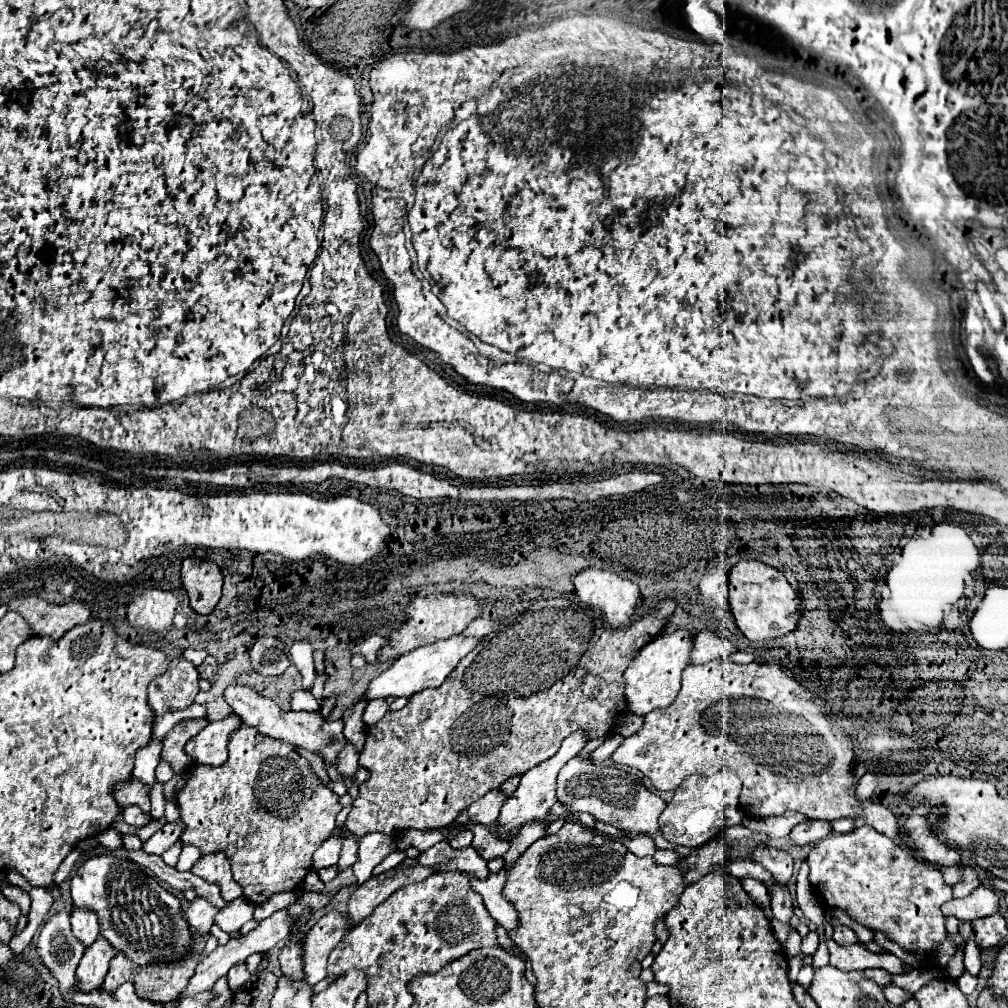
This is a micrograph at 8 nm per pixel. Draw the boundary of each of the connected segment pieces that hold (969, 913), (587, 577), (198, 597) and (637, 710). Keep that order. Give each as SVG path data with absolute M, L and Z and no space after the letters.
M978 886L966 898L946 902L942 906L942 912L944 916L954 916L958 920L976 920L996 914L998 906L1000 906L998 894L988 886Z
M588 568L578 572L574 578L578 598L604 612L608 628L620 628L634 616L640 600L640 590L634 582L620 578L614 572Z
M186 558L182 562L182 586L188 592L190 608L198 614L210 614L220 600L222 574L214 562Z
M676 630L668 636L658 636L656 640L648 642L640 654L630 660L624 678L626 678L626 702L630 712L638 716L646 716L652 710L668 708L680 692L680 674L690 664L690 650L692 650L692 636L688 630Z

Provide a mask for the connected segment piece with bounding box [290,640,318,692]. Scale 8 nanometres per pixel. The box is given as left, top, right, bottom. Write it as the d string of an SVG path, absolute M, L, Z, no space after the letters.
M302 640L302 642L296 642L292 648L290 648L290 656L292 656L292 662L296 664L296 668L302 672L304 680L302 680L302 686L306 692L312 692L312 684L318 676L316 668L314 668L314 648L310 642Z

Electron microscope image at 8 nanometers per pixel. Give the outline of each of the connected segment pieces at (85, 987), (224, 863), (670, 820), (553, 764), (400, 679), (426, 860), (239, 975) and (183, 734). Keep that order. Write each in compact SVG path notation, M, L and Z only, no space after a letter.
M98 936L96 942L84 950L84 956L76 968L78 988L82 992L94 992L96 988L100 988L106 978L106 972L110 968L110 960L114 956L116 956L116 952L108 944L108 940Z
M214 852L214 854L202 856L192 866L192 872L198 874L200 878L204 878L206 882L218 884L222 890L222 898L226 898L226 902L242 896L242 888L240 888L240 884L234 882L232 872L230 872L230 860L224 852Z
M722 768L714 776L700 776L700 774L688 776L688 780L680 784L680 788L674 792L672 802L666 804L666 810L660 816L660 830L664 838L672 844L682 844L692 848L704 846L706 842L716 838L726 828L726 824L732 826L742 820L744 812L738 802L740 790L742 782L730 768Z
M574 732L574 734L570 734L570 736L562 742L560 750L558 750L552 758L548 758L546 762L534 766L532 770L528 770L528 772L522 776L522 780L520 780L516 792L504 802L504 806L502 806L502 810L500 810L500 816L498 816L498 834L510 832L510 830L520 828L520 826L524 826L524 824L528 824L528 822L538 822L538 820L544 820L544 818L546 818L546 814L550 812L550 808L558 802L558 800L556 800L556 776L558 776L560 768L562 768L572 756L576 756L576 754L584 748L586 742L588 742L588 740L586 740L586 734L584 734L584 732Z
M452 636L440 642L432 642L428 646L420 646L412 652L406 652L400 656L390 668L380 672L368 686L362 696L362 700L370 702L374 698L398 698L398 696L412 696L424 688L438 688L446 676L458 666L458 662L476 648L478 640L466 638L466 636Z
M446 840L438 842L436 846L422 852L418 856L418 862L424 866L430 866L430 868L438 868L438 872L458 870L458 872L472 874L478 878L490 876L486 860L472 846L468 846L464 850L452 850Z
M236 964L230 968L228 972L228 988L232 990L232 994L236 994L240 988L244 988L250 982L250 972L246 970L246 964Z
M196 718L188 726L174 726L166 740L162 742L162 760L166 760L174 772L184 772L190 764L192 758L186 754L184 744L196 736L204 726L208 724L208 718Z

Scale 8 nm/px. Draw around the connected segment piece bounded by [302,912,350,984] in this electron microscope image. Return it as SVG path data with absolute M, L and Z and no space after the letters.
M328 912L322 916L304 936L302 952L304 952L304 980L308 984L316 984L328 976L326 960L332 948L344 938L348 928L348 918L338 912Z

